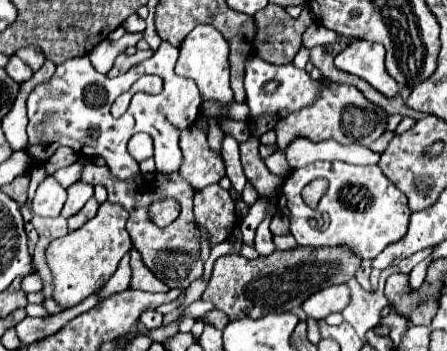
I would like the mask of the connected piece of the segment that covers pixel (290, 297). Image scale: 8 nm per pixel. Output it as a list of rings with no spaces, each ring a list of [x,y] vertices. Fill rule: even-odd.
[[[296,246],[292,250],[274,250],[270,256],[258,256],[254,260],[238,254],[220,256],[214,262],[214,272],[202,294],[202,300],[212,302],[230,320],[282,314],[300,306],[306,298],[310,298],[310,294],[316,294],[318,290],[346,284],[350,278],[354,278],[360,266],[362,258],[346,246]]]

